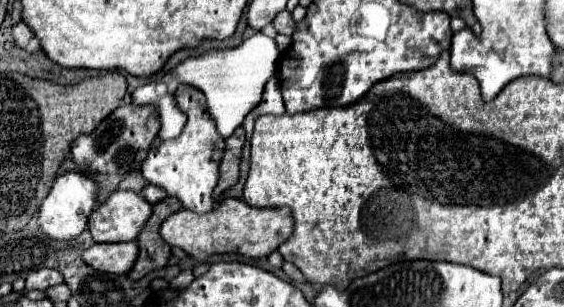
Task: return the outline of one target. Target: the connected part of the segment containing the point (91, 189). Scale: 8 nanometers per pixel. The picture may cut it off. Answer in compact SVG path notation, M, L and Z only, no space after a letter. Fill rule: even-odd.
M68 171L56 177L48 197L42 201L38 211L38 227L52 239L74 239L88 227L88 217L98 205L98 185L76 171Z

